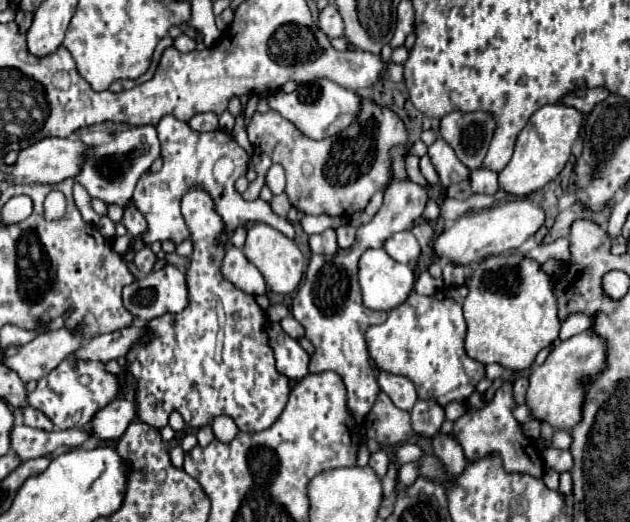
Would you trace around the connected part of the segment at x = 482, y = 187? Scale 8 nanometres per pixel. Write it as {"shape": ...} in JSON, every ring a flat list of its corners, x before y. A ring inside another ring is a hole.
{"shape":[[477,169,469,177,471,189,475,193,483,193,483,195,493,195,499,189,497,179,499,179,499,175,495,171,489,171,489,169]]}

